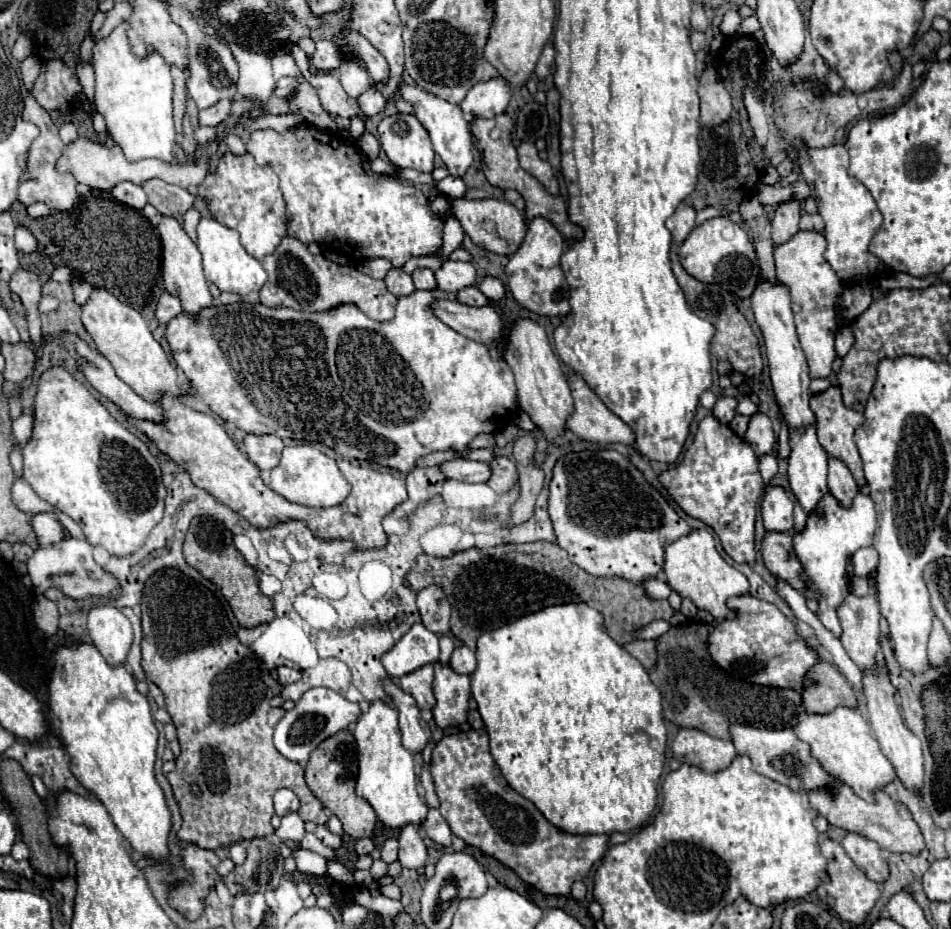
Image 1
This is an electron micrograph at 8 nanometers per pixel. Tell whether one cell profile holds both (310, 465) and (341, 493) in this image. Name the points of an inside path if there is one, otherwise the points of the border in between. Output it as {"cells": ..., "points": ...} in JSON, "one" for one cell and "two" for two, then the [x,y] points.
{"cells":"one","points":[[324,485]]}

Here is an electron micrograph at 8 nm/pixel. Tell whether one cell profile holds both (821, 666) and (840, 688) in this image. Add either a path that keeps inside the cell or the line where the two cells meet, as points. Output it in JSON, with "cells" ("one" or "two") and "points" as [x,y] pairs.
{"cells":"one","points":[[832,677]]}

